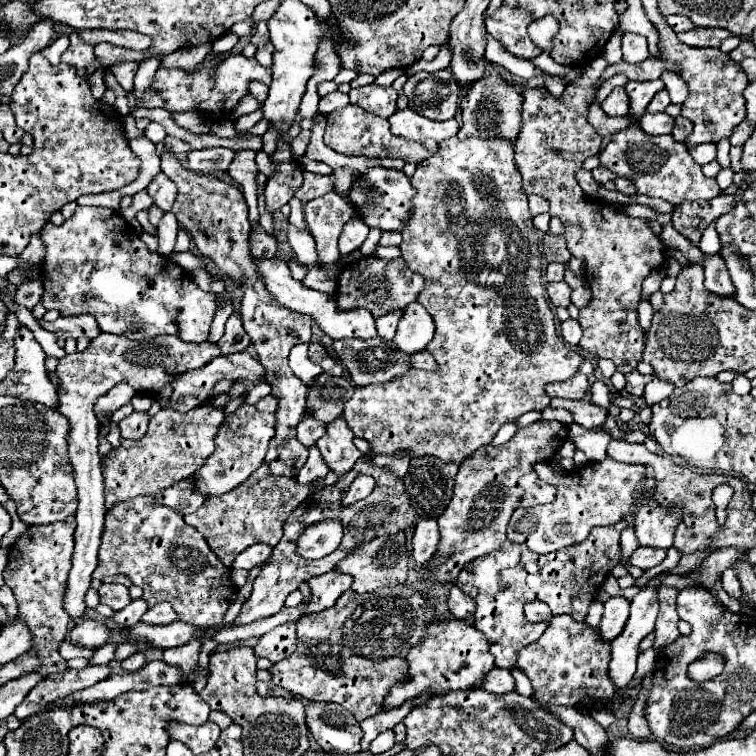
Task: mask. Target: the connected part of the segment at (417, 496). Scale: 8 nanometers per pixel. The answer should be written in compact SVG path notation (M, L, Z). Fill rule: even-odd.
M420 457L410 461L410 469L404 477L404 487L410 497L410 505L420 517L438 519L452 499L456 465L444 465L436 457Z

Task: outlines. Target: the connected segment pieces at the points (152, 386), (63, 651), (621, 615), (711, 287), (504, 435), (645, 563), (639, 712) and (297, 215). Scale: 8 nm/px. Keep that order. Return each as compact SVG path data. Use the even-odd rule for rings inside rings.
M100 333L92 339L90 347L84 353L66 355L58 363L58 397L60 397L60 413L70 421L68 431L68 455L74 467L74 483L78 489L78 509L76 509L76 533L74 533L74 553L72 553L72 569L68 573L68 585L64 595L64 611L70 615L72 625L78 625L84 611L84 595L90 589L92 571L98 565L98 545L100 533L104 527L104 483L102 483L102 469L100 469L100 455L98 455L98 433L100 421L92 413L96 399L108 393L116 383L128 383L136 391L160 391L178 375L200 369L208 361L220 355L220 347L208 341L200 345L186 345L180 337L156 337L150 341L128 341L126 337L114 337L108 333Z
M62 641L60 647L58 647L58 653L64 657L64 659L74 659L74 657L84 657L84 659L90 659L94 655L92 649L84 649L84 647L78 647L70 641Z
M610 597L604 603L602 621L598 627L598 635L602 641L612 641L618 637L618 633L624 629L628 621L628 607L630 601L626 601L624 597Z
M696 253L698 257L698 265L704 267L706 273L706 289L718 297L734 297L736 287L728 275L726 263L720 255L712 255L712 257L704 257L702 253Z
M508 423L508 425L504 425L500 431L498 431L498 435L494 437L494 445L500 445L500 443L506 443L506 441L510 441L510 437L512 435L516 435L516 431L518 431L518 425L516 423Z
M638 547L634 551L634 555L630 557L632 565L640 567L640 569L650 569L650 567L656 567L664 561L666 557L666 549L656 549L656 547Z
M652 673L644 679L644 683L640 687L640 695L638 695L638 699L636 699L628 718L628 730L633 737L639 740L647 740L651 735L650 728L644 716L648 685L652 685Z
M294 197L290 201L290 207L292 207L292 213L290 213L290 223L296 225L296 227L306 227L306 221L304 221L304 211L302 211L302 203Z

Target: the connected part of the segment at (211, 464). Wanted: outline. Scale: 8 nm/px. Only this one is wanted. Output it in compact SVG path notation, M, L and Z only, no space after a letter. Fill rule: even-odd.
M266 395L258 403L242 403L232 415L226 415L216 437L214 437L214 453L204 461L200 469L192 475L194 487L204 496L224 495L236 489L242 481L246 481L264 461L268 451L268 443L274 437L276 427L276 411L278 401L274 395Z

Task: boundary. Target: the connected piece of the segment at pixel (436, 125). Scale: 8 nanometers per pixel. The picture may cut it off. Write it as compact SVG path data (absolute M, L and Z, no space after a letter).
M412 109L396 111L388 121L390 121L390 129L394 135L404 137L404 139L414 139L414 141L424 141L428 137L432 137L436 141L444 141L458 133L456 119L448 119L442 123L430 121L430 119L414 113Z

